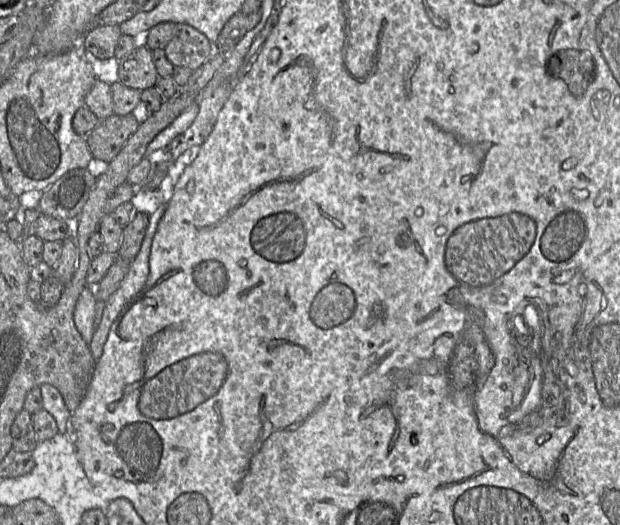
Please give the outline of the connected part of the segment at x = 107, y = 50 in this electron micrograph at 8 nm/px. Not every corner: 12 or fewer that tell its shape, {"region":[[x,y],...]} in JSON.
{"region":[[118,25],[88,31],[80,44],[87,56],[115,57]]}

